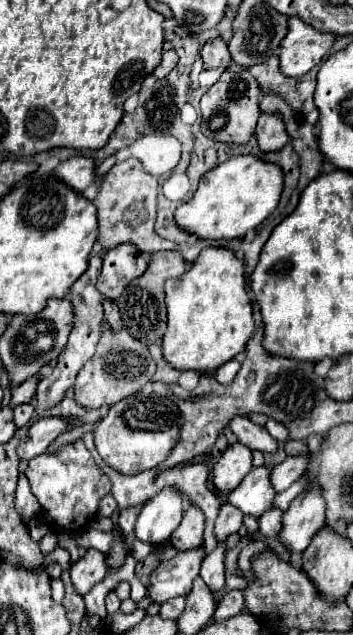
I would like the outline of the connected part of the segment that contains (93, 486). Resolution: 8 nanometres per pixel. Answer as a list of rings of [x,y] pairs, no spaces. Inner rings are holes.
[[[78,439],[70,445],[60,447],[58,451],[46,451],[32,461],[28,461],[26,477],[30,481],[32,495],[40,503],[40,513],[48,527],[56,533],[64,531],[70,535],[80,535],[88,527],[88,523],[96,517],[98,503],[104,495],[110,493],[110,479],[102,473],[102,469],[94,463],[90,451],[84,441]]]

